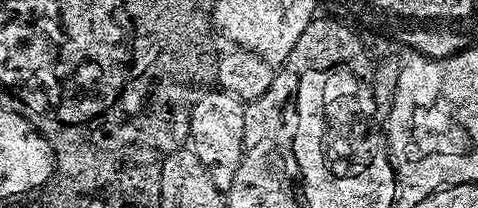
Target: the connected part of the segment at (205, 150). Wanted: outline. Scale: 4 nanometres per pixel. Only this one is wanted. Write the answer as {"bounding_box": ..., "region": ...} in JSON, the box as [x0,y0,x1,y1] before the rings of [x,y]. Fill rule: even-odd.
{"bounding_box":[190,89,246,192],"region":[[[213,89],[198,105],[194,105],[190,117],[190,147],[202,165],[210,173],[219,191],[227,192],[228,183],[234,181],[234,173],[246,154],[244,148],[245,104],[229,91]]]}

